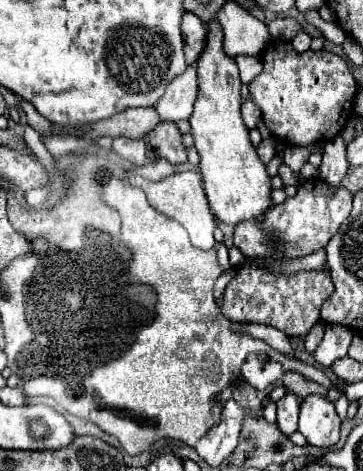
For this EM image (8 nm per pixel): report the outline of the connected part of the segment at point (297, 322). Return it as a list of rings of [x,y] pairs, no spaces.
[[[246,263],[238,269],[232,283],[224,289],[222,313],[234,323],[270,325],[288,337],[306,335],[310,327],[320,321],[320,305],[332,295],[332,281],[328,271],[308,271],[302,275],[270,275],[256,263]]]

